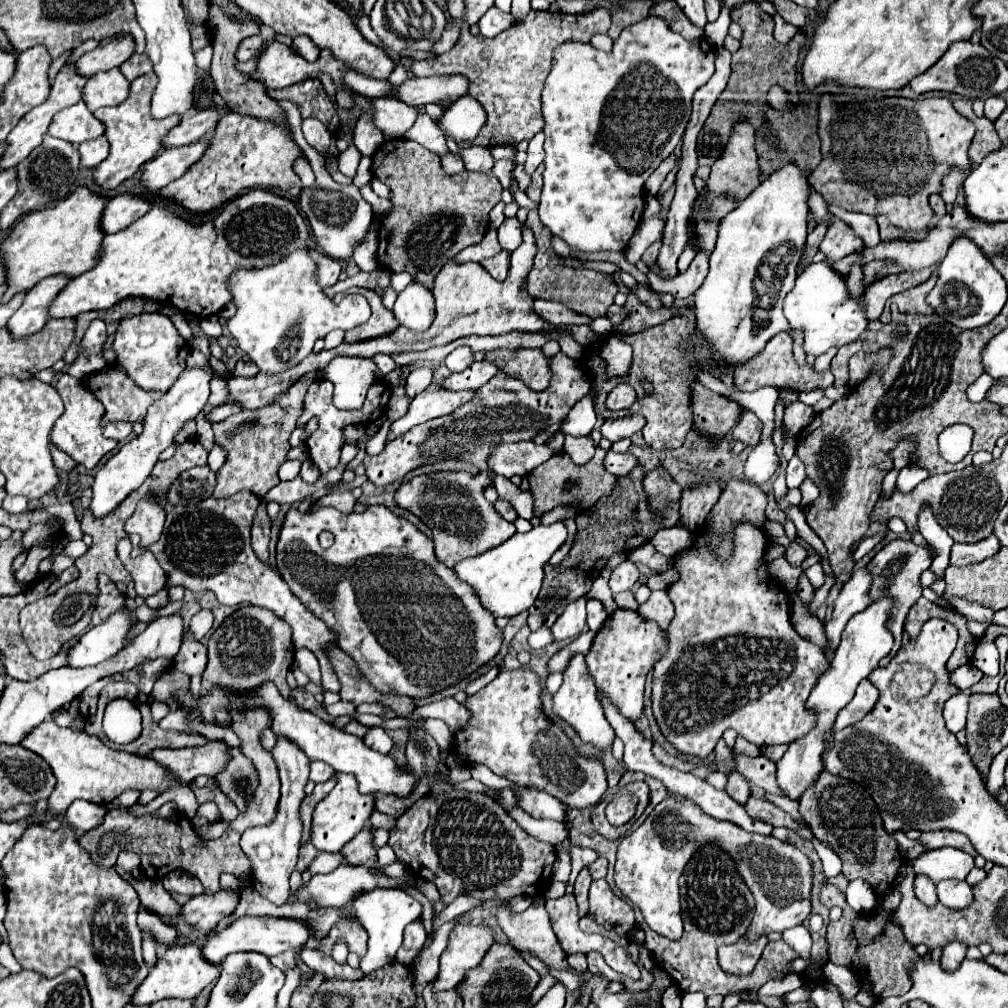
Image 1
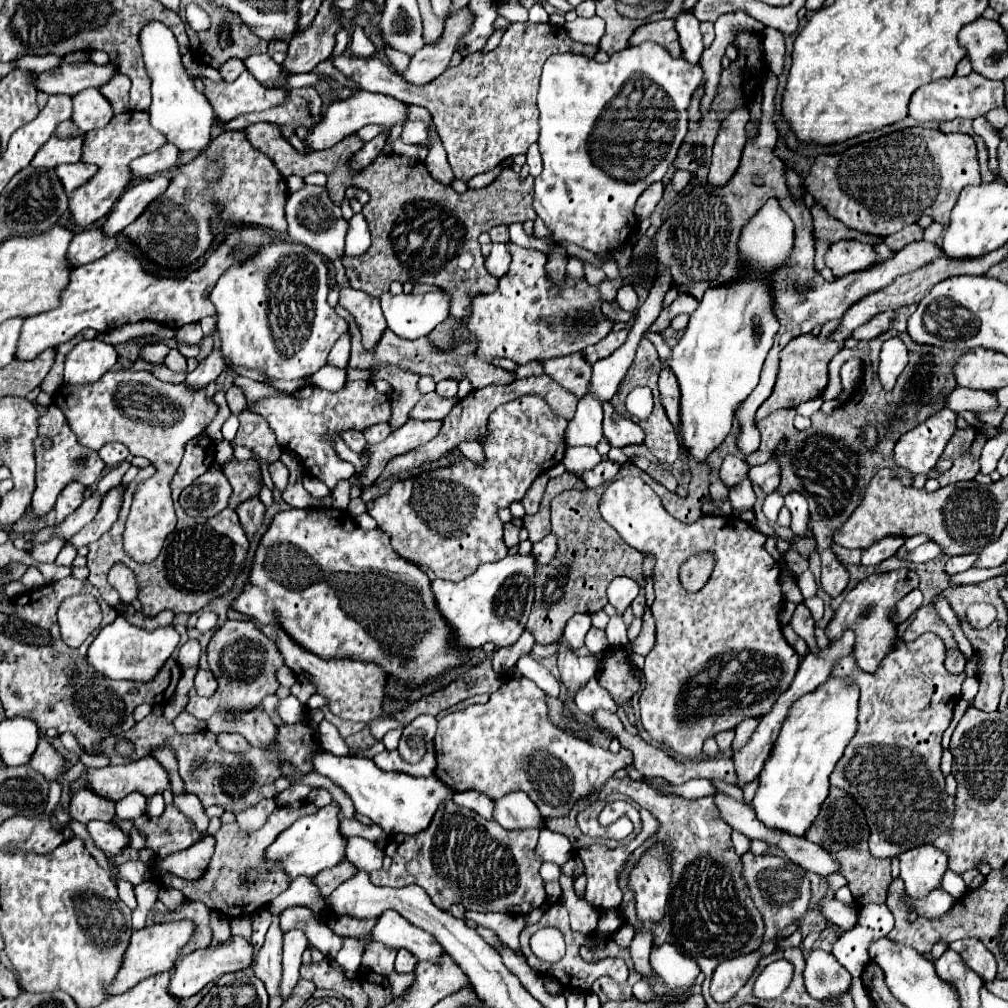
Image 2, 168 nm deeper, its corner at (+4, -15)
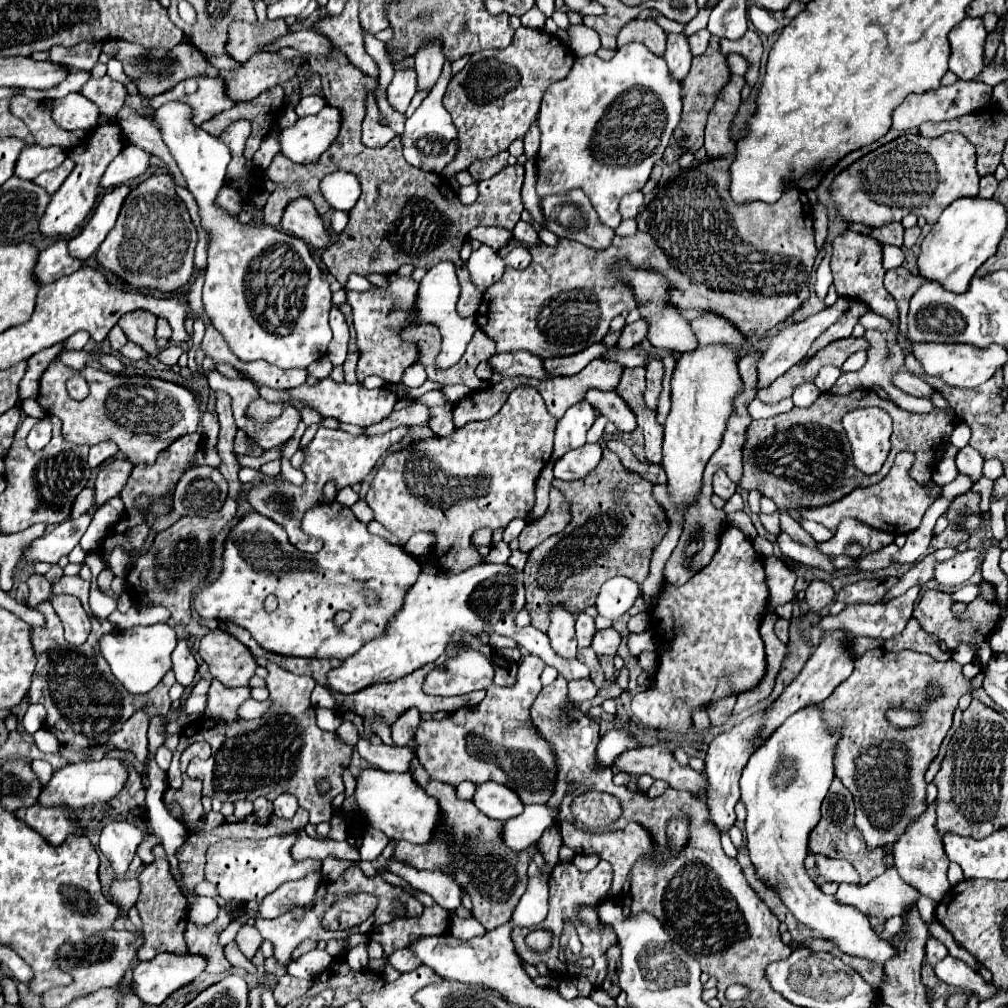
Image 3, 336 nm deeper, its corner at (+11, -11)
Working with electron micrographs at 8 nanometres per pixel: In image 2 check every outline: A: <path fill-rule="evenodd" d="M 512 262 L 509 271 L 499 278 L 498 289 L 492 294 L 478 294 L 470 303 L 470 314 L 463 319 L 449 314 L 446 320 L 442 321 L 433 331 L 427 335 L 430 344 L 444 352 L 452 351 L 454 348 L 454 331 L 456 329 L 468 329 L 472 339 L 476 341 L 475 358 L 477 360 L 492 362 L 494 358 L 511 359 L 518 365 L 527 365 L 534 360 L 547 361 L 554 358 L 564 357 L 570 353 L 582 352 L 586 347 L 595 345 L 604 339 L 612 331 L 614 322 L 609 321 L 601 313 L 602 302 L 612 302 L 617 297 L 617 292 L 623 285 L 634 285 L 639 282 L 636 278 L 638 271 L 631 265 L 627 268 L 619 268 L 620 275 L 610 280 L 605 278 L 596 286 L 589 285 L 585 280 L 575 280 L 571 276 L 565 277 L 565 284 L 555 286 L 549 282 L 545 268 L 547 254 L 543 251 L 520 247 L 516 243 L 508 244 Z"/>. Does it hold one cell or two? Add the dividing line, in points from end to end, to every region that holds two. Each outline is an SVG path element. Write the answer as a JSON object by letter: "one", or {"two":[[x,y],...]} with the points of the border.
{"A":"one"}

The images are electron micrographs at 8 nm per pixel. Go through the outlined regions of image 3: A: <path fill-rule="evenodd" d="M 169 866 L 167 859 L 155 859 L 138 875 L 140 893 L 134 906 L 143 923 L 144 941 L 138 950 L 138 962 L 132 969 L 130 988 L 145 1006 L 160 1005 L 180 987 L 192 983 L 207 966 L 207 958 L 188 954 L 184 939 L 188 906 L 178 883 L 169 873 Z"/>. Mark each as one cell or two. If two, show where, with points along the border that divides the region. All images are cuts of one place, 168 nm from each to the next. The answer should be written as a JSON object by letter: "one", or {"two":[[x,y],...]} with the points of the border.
{"A":{"two":[[187,954],[165,951],[157,953],[147,960],[138,961]]}}

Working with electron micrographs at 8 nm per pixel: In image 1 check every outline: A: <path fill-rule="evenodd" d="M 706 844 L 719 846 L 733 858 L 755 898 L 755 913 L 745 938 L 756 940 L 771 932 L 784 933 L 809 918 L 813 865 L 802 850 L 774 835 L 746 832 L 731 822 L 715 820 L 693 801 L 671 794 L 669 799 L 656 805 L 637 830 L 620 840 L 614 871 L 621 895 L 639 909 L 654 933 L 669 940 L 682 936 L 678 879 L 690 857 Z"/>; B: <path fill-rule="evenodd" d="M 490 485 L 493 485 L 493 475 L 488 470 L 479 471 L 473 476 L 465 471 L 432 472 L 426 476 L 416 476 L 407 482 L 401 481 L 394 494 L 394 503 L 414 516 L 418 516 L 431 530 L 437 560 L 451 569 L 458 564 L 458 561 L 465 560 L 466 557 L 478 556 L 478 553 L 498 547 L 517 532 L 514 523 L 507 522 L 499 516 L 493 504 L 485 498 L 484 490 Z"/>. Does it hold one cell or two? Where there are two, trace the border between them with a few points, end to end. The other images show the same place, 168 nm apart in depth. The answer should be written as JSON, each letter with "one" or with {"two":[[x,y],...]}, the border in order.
{"A":"one","B":"one"}

